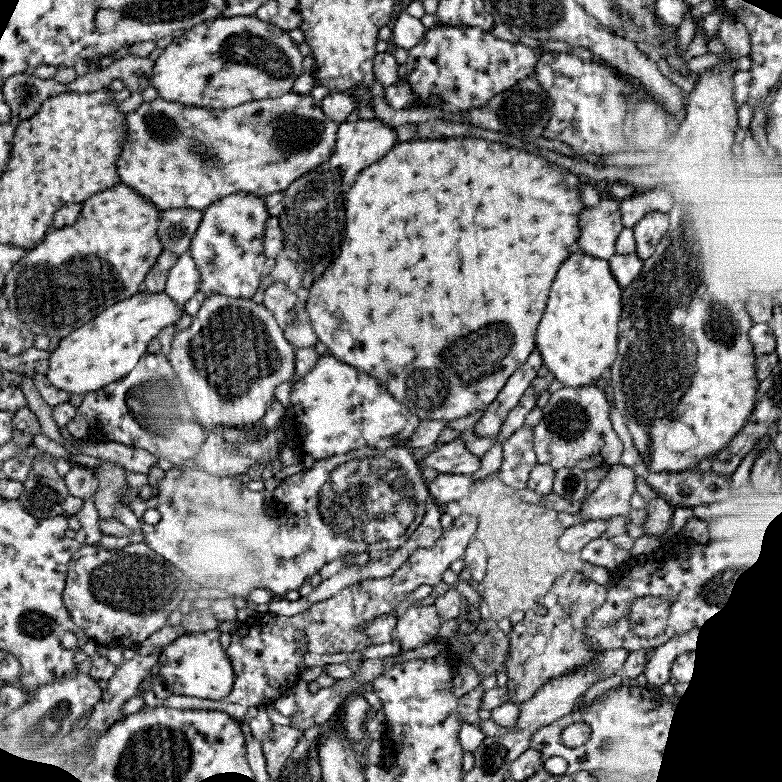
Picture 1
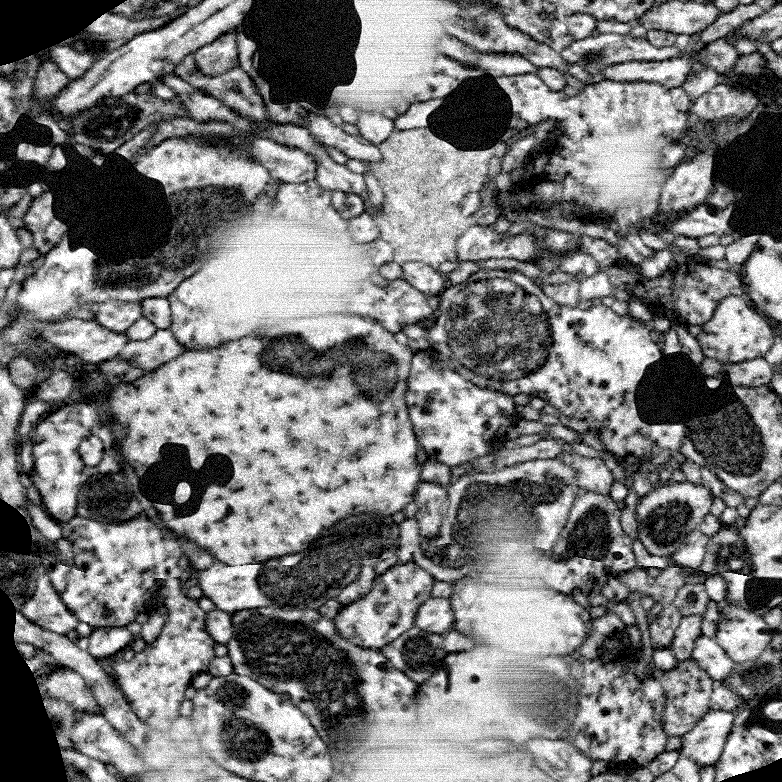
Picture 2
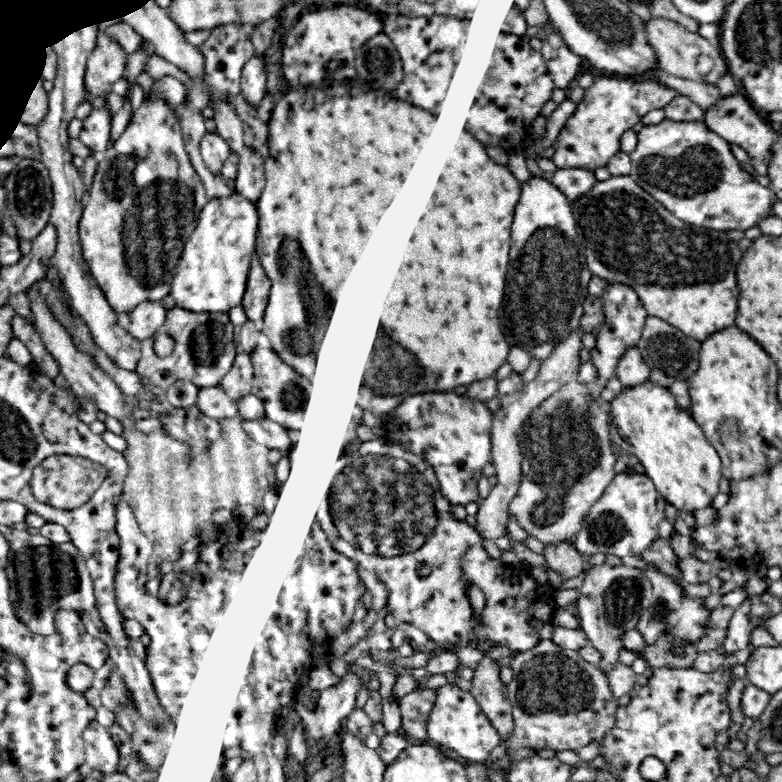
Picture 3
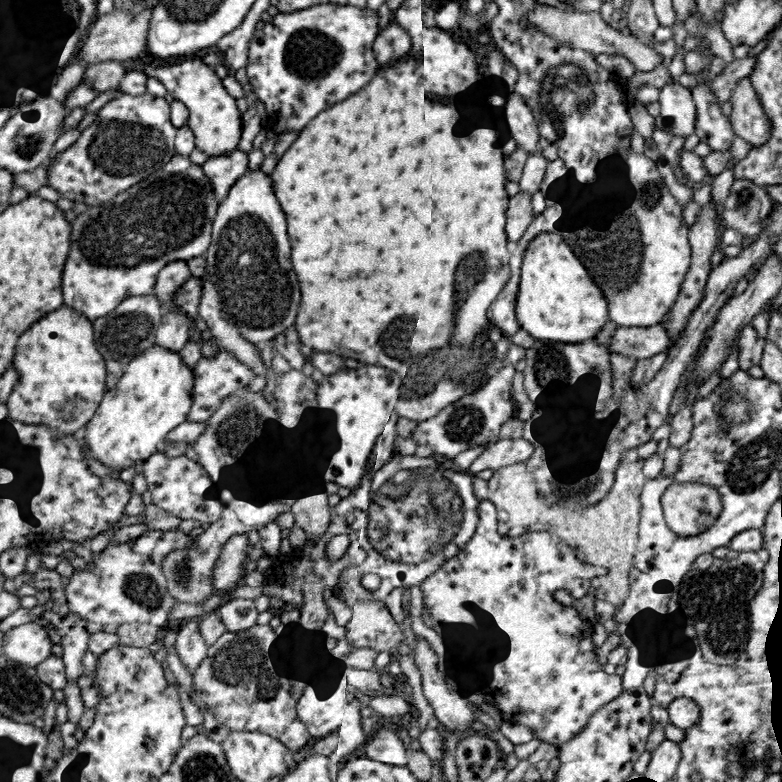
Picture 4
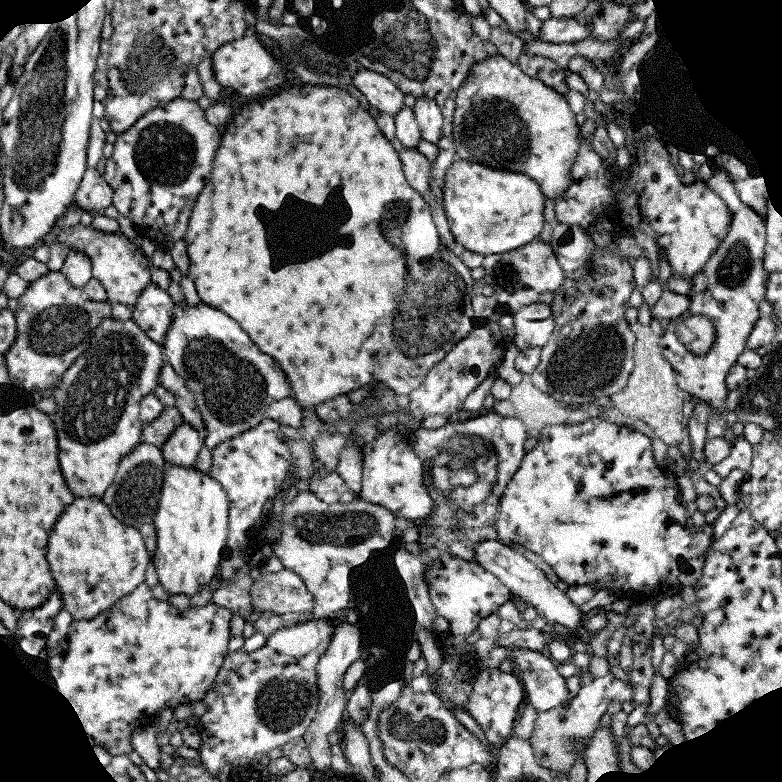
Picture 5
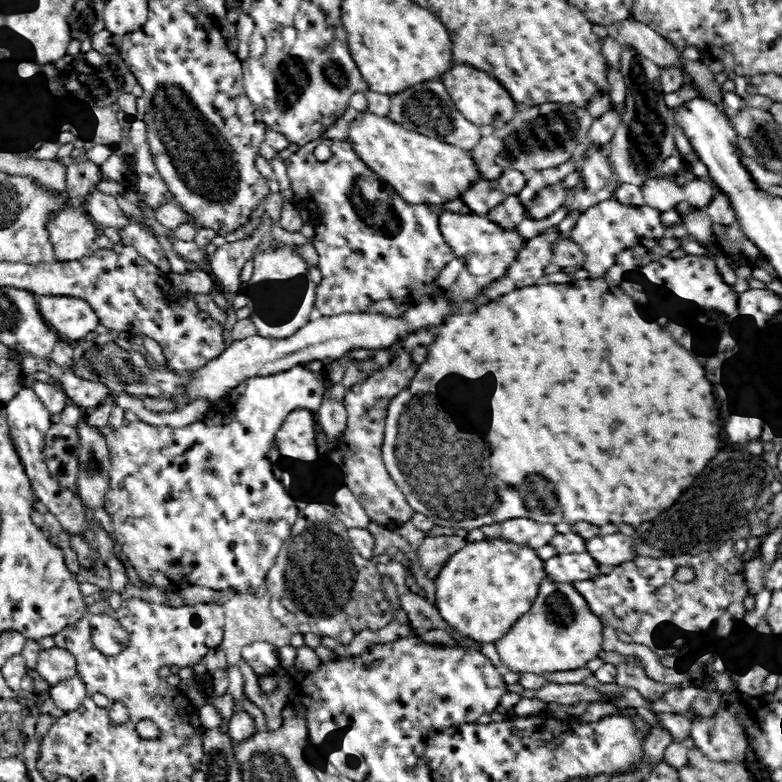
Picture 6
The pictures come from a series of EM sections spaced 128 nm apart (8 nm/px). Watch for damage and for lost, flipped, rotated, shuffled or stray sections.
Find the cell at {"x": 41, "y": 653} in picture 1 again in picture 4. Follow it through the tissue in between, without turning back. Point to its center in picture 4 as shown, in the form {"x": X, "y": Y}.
{"x": 110, "y": 779}

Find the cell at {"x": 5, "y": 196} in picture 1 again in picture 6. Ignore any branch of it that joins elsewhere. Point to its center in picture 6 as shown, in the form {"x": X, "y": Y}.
{"x": 541, "y": 49}

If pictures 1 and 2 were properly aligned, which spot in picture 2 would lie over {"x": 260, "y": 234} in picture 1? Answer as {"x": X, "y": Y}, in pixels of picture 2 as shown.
{"x": 356, "y": 594}

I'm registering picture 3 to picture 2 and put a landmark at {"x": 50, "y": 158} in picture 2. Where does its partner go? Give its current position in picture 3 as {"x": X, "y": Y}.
{"x": 46, "y": 133}

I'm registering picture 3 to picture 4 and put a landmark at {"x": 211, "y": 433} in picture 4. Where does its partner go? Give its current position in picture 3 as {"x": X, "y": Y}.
{"x": 592, "y": 459}

